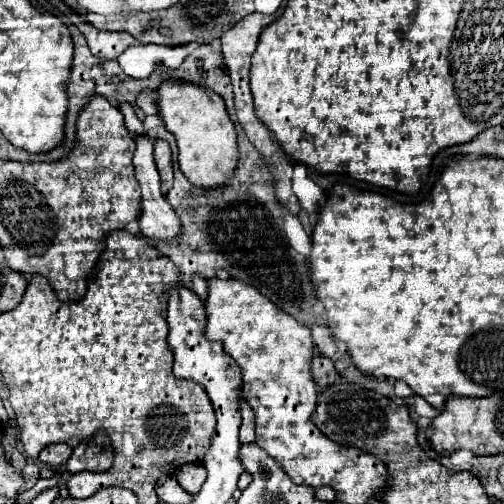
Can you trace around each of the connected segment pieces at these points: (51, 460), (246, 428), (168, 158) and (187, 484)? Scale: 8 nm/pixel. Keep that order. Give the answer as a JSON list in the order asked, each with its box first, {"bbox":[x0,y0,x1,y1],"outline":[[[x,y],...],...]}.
[{"bbox":[38,444,72,466],"outline":[[[50,444],[48,448],[44,448],[40,452],[38,460],[44,464],[50,464],[50,466],[62,466],[62,464],[66,464],[70,454],[72,454],[72,448],[68,448],[66,444]]]},{"bbox":[240,400,254,444],"outline":[[[240,400],[240,410],[242,410],[242,426],[240,426],[240,442],[242,444],[252,444],[254,442],[254,412],[248,408],[246,400]]]},{"bbox":[154,140,172,192],"outline":[[[156,140],[154,144],[154,162],[156,162],[156,168],[160,172],[160,178],[162,178],[162,190],[168,192],[172,188],[172,150],[168,146],[168,142],[164,140]]]},{"bbox":[176,464,206,496],"outline":[[[188,464],[176,472],[176,480],[190,496],[196,496],[206,480],[204,466],[202,464]]]}]

